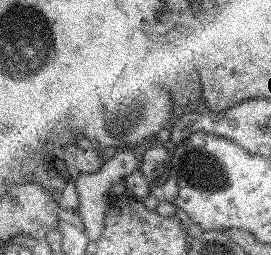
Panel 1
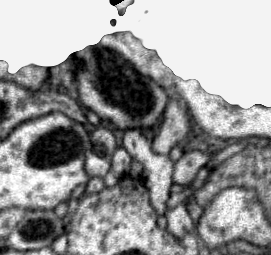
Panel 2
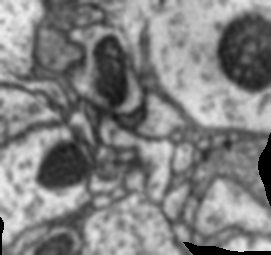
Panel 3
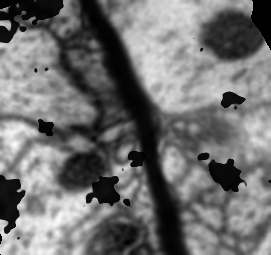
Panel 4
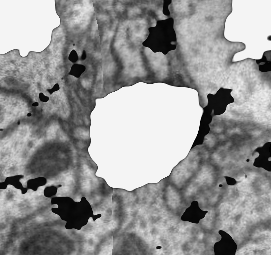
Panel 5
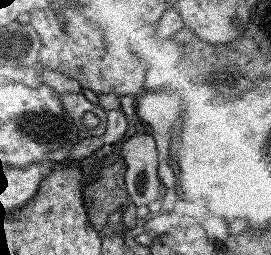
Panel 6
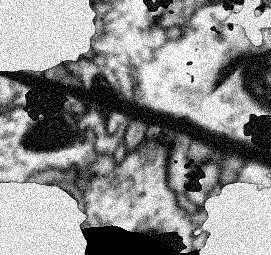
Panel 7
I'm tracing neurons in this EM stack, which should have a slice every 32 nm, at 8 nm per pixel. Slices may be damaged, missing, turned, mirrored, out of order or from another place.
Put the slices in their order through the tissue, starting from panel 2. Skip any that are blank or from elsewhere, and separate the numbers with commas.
2, 1, 3, 7, 6, 4, 5

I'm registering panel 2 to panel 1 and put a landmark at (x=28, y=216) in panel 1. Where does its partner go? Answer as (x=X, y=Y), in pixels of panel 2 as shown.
(x=233, y=223)

